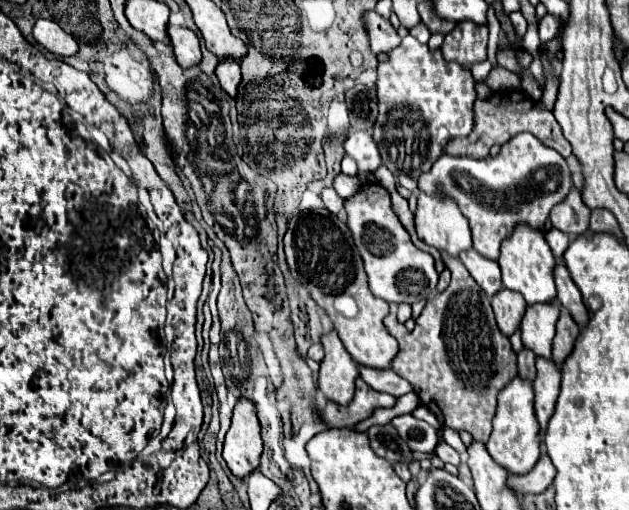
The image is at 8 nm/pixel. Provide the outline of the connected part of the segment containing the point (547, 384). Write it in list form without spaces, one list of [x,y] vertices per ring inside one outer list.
[[[536,357],[536,379],[534,379],[534,393],[536,393],[536,415],[542,427],[542,433],[554,413],[556,399],[560,395],[560,367],[554,359]]]

